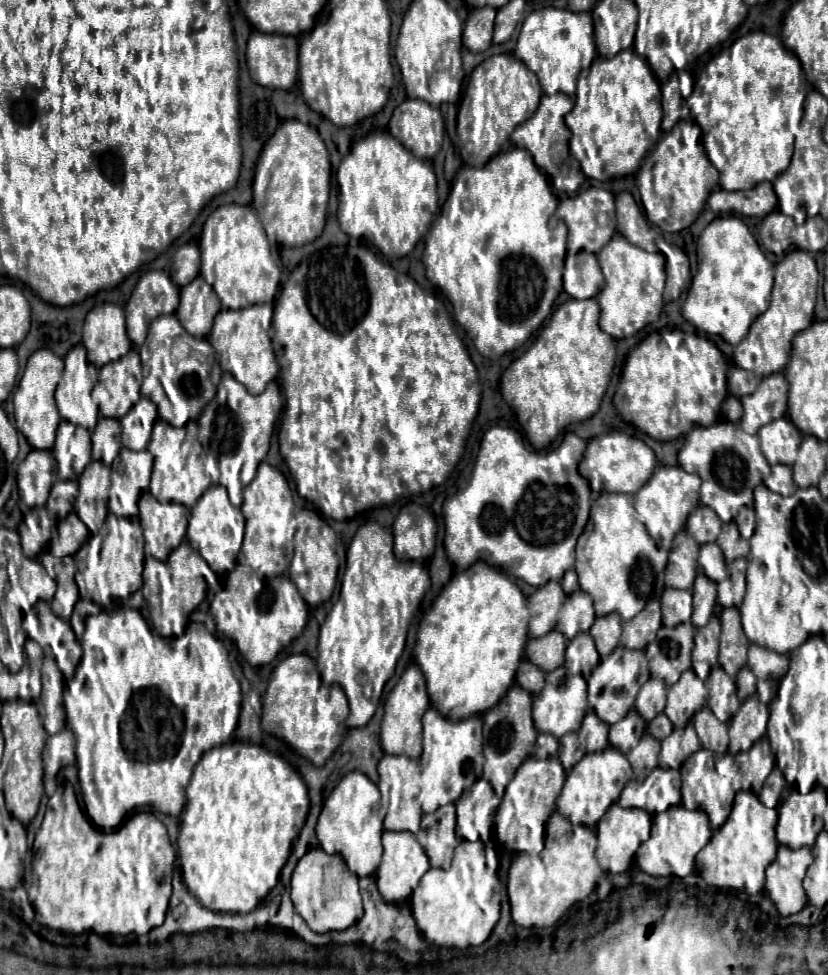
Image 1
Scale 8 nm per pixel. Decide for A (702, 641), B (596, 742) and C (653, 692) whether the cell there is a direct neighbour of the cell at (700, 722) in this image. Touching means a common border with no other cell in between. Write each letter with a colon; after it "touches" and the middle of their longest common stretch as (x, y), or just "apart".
A: apart
B: apart
C: apart

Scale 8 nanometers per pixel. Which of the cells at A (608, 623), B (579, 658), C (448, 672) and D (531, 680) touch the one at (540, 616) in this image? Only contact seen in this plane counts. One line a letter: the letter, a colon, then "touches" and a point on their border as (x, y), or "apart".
A: apart
B: apart
C: touches (528, 616)
D: apart

